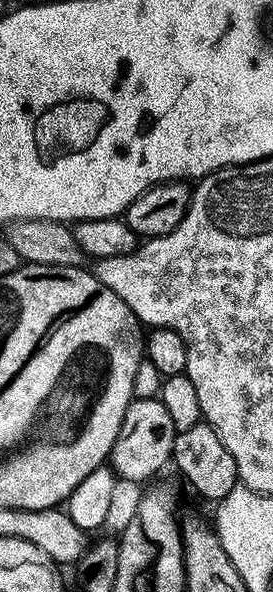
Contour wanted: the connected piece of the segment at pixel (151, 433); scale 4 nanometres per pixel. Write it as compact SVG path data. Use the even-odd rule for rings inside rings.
M139 395L132 399L125 411L125 419L121 419L121 431L117 431L117 439L111 448L109 465L116 478L150 482L155 477L154 473L161 472L172 460L176 432L173 419L169 419L169 411L165 411L165 403L158 396Z

